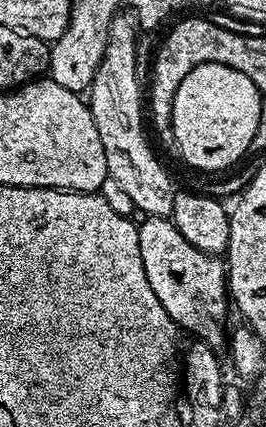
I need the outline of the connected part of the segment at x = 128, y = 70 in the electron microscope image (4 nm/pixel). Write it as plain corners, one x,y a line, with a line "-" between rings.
117,16
111,22
111,34
107,38
107,47
103,53
101,64
95,73
95,79
91,81
89,91
89,107
92,118
96,122
97,132
100,133
101,144
104,145
105,160
107,161
110,181
116,182
127,193
127,198
140,210
140,215
152,218
170,218
173,212
173,200
177,193
177,186
171,183
165,167
159,163
151,142
147,139
147,130
143,127
145,122
145,94
141,89
141,83
135,75
137,54
135,54
135,32
137,26
130,17

